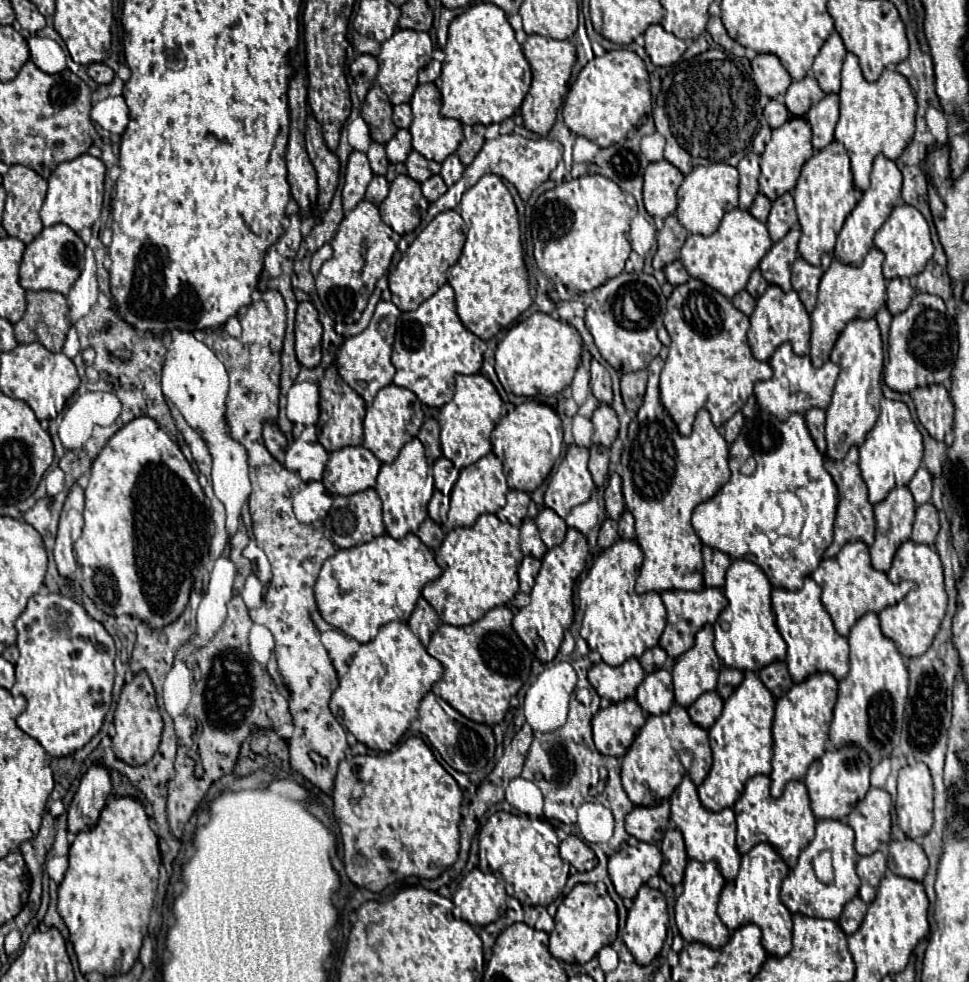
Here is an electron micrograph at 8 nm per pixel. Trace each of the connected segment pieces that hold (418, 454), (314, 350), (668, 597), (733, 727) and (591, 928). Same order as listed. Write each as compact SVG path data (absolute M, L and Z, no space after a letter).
M411 439L391 465L383 465L377 477L375 491L383 501L383 523L393 539L401 539L407 533L417 533L419 525L427 519L427 503L434 492L432 468L427 462L419 439Z
M301 301L295 317L295 351L303 367L317 367L321 361L321 333L317 309L309 301Z
M703 587L701 591L673 589L673 591L663 591L661 597L663 597L663 603L667 607L667 627L665 627L665 631L663 631L661 639L659 639L659 645L667 651L667 655L671 659L675 659L677 655L691 649L695 633L705 623L715 623L719 613L727 607L727 599L723 597L723 591L717 589L717 587Z
M745 671L741 685L723 703L721 717L709 727L713 765L705 781L699 785L699 799L707 809L721 811L725 807L733 807L743 793L743 785L747 779L759 773L771 773L773 711L775 697L771 695L771 691L763 685L755 671Z
M580 883L561 901L555 915L555 929L549 933L549 951L555 959L565 963L587 963L605 945L611 945L618 934L618 913L607 892L599 895L596 884Z

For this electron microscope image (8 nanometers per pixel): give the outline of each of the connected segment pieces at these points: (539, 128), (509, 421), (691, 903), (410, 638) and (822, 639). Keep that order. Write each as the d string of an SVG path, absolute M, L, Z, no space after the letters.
M529 35L523 43L523 53L533 71L533 83L521 104L523 123L529 131L537 135L547 135L555 123L557 109L567 93L567 81L571 77L571 67L575 63L575 45L571 41L557 41L543 35Z
M525 401L513 407L497 423L497 427L491 433L491 445L495 456L499 457L503 463L509 487L531 493L545 481L553 463L561 455L561 447L563 447L561 419L557 411L549 405L543 405L537 401Z
M691 859L687 863L685 877L683 877L683 893L677 897L677 903L675 903L675 923L685 941L701 941L713 949L723 947L729 941L729 929L721 923L717 915L717 901L723 885L725 885L725 879L719 867L715 865L715 861L699 863Z
M391 621L383 625L377 637L359 647L349 663L349 671L339 679L329 709L341 711L339 721L355 739L375 751L391 751L391 747L409 729L417 717L419 701L431 691L433 683L443 675L443 667L433 659L407 623Z
M807 577L803 581L803 587L799 591L787 591L787 589L773 589L771 601L773 601L773 613L777 619L777 629L781 637L787 643L787 667L793 677L793 681L803 681L815 671L829 671L833 677L843 679L849 671L849 643L847 637L839 635L831 615L823 607L819 585Z

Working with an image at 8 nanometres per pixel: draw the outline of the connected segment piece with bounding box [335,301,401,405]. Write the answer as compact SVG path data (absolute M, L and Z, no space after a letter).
M379 301L369 327L359 335L347 337L339 347L341 353L335 361L339 375L345 379L347 385L351 385L365 399L367 405L371 405L379 389L391 385L393 381L395 369L391 365L391 347L393 347L393 335L395 335L395 321L399 315L401 311L391 301Z

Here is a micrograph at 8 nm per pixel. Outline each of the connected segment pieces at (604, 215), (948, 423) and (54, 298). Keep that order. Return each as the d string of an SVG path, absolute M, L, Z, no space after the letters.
M583 175L579 179L561 183L559 187L545 191L543 195L539 195L535 203L533 227L531 227L537 267L553 283L563 283L567 289L591 291L603 285L607 279L617 277L625 267L625 261L631 253L629 225L633 217L635 217L635 211L627 205L623 191L603 175Z
M927 385L911 391L917 417L929 435L937 441L945 441L953 427L953 401L943 385Z
M27 291L27 311L13 327L17 343L39 341L45 349L59 353L71 327L67 299L53 291Z

